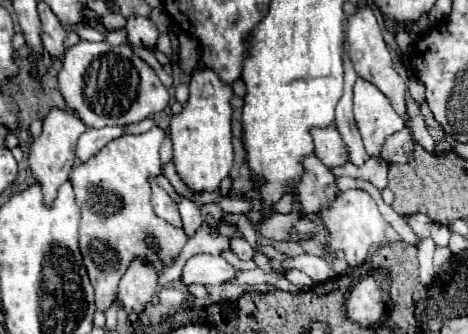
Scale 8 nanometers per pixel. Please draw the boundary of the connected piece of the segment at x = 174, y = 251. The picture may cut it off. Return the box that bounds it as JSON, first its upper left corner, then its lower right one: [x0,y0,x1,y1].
[69,125,187,313]

